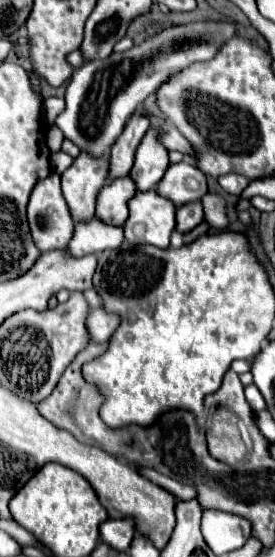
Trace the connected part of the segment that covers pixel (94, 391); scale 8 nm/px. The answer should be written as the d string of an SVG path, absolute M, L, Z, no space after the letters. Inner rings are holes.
M101 343L101 345L89 345L87 349L83 349L73 361L71 361L71 365L65 369L65 373L63 373L63 377L59 379L59 383L57 383L57 387L55 387L55 391L45 399L45 401L41 401L39 405L37 405L37 409L39 409L39 413L45 417L45 419L49 419L55 427L59 427L59 429L65 429L65 431L69 431L77 441L81 441L81 443L89 443L89 445L95 445L95 447L101 447L103 451L107 451L105 447L111 447L111 443L115 445L115 449L117 451L121 451L121 441L119 441L119 429L111 429L111 427L107 427L103 421L101 421L101 417L99 417L99 407L103 405L103 393L93 385L93 383L87 383L85 379L83 379L83 373L81 373L81 367L87 363L87 361L93 361L93 359L97 359L99 355L103 355L105 353L105 347L107 347L107 343Z

